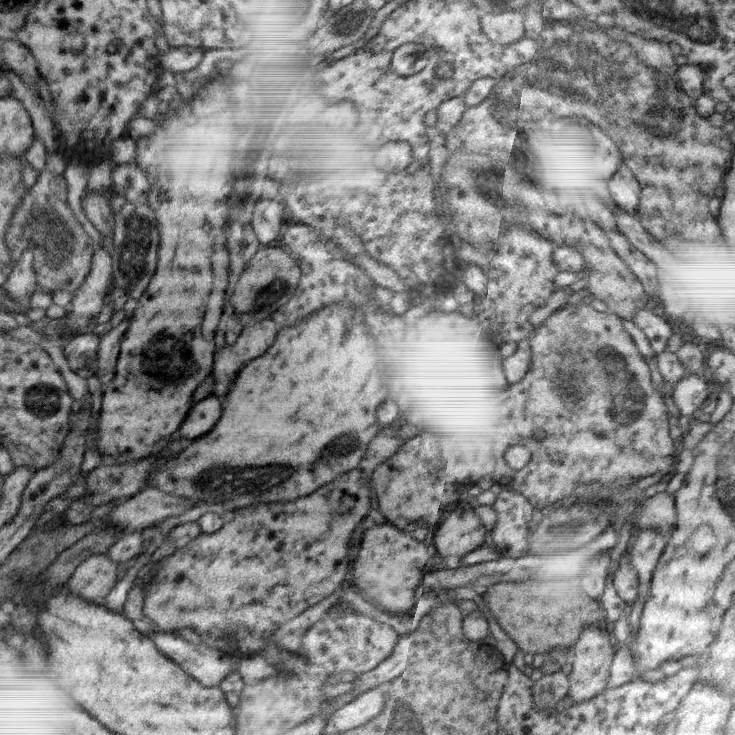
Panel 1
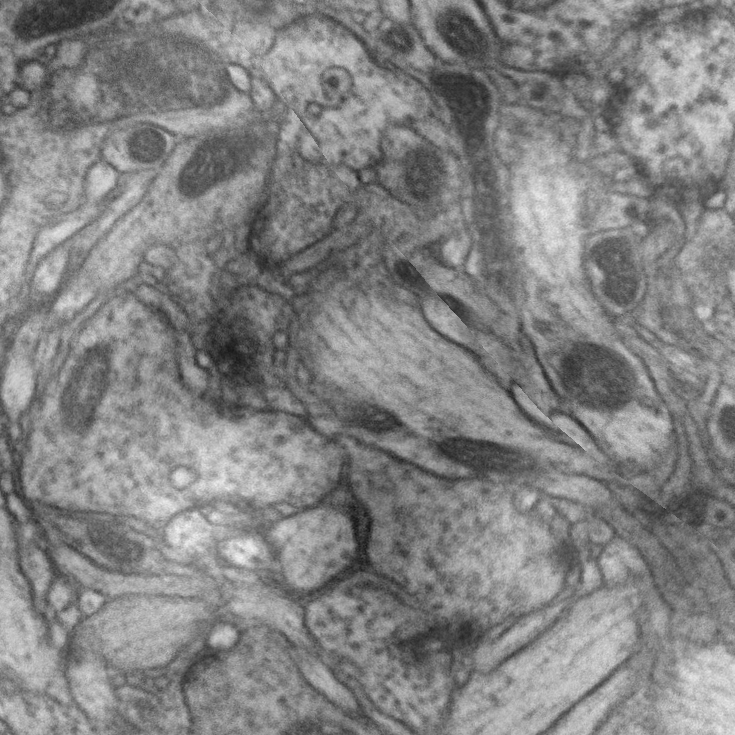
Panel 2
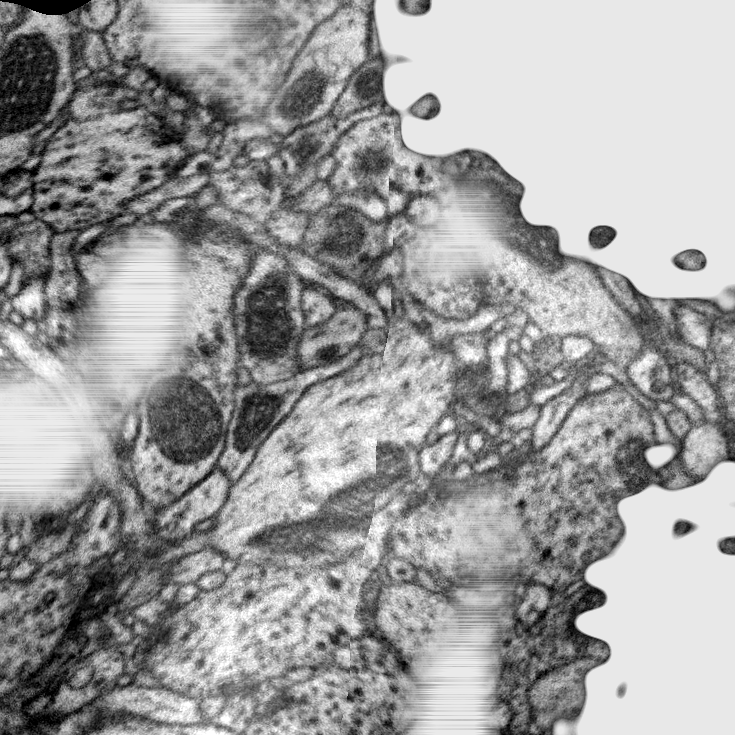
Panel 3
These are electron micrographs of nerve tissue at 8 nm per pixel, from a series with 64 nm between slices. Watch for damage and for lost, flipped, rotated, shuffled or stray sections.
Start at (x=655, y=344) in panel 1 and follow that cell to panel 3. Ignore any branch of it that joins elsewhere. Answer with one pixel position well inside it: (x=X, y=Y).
(x=649, y=374)

